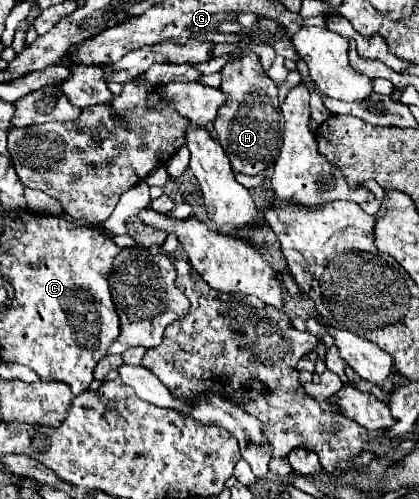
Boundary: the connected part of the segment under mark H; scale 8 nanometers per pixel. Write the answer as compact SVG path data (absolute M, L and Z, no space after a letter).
M251 50L233 52L231 60L221 70L221 76L221 90L229 94L213 122L219 144L225 148L235 172L259 174L277 160L281 148L283 116L279 112L277 84L263 70L259 54Z

